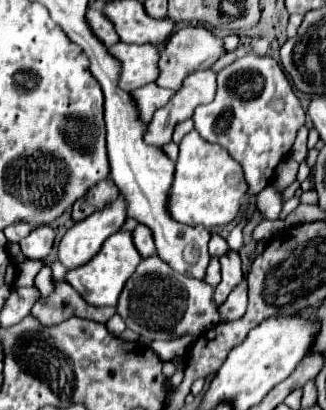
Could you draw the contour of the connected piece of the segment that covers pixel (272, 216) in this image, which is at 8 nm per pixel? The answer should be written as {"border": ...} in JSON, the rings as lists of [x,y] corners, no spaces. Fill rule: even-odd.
{"border":[[[268,184],[260,194],[258,194],[258,210],[264,214],[266,220],[276,220],[280,210],[282,210],[282,194],[274,190],[272,184]]]}

